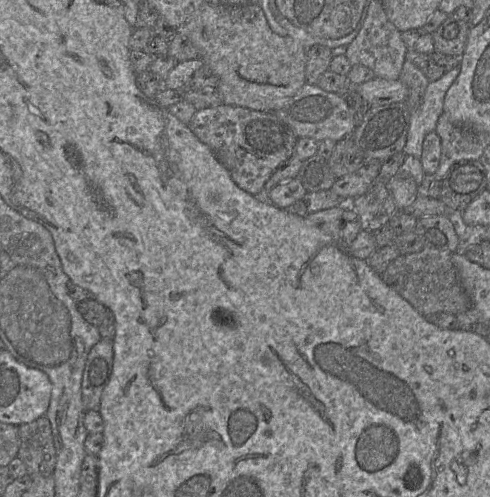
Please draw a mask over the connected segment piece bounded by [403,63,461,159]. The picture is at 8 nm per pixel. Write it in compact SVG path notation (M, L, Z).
M461 63L433 82L429 82L421 105L411 111L406 145L406 156L418 159L422 156L425 136L435 131L438 119L443 113L446 93L461 72Z

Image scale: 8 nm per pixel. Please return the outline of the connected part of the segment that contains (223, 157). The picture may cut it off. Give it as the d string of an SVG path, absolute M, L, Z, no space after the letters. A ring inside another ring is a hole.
M225 105L199 109L188 124L229 171L232 180L251 195L263 195L266 182L292 155L298 138L273 112Z

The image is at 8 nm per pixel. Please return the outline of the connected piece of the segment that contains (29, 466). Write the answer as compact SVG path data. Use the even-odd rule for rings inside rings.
M42 416L18 427L20 445L17 457L24 463L30 477L52 476L56 450L50 421Z

